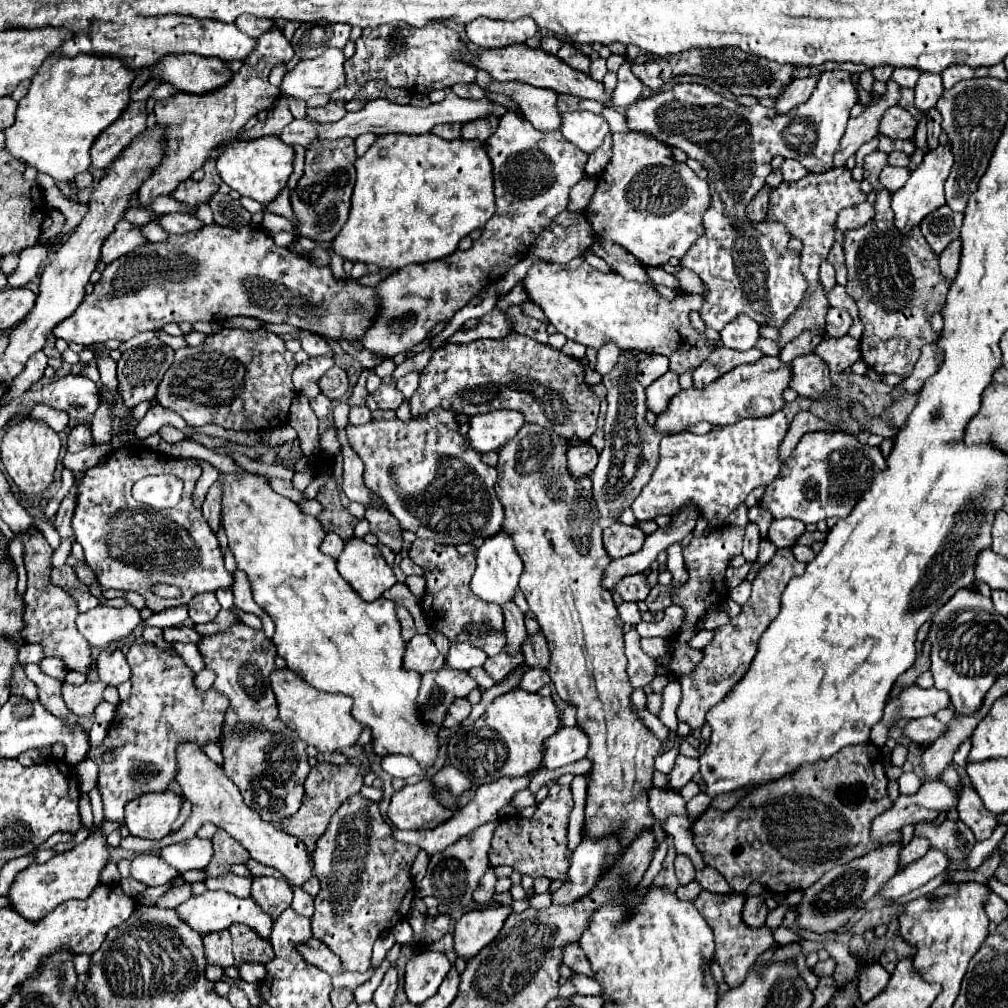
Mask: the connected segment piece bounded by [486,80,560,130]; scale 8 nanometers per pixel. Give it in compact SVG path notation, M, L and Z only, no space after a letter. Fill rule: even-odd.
M492 80L486 90L512 98L524 110L524 116L532 126L540 130L560 128L560 114L556 110L558 96L556 92L548 88L534 88L522 82L500 82L500 80Z

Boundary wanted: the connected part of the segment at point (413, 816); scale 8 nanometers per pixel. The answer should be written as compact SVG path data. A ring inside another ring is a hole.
M420 780L412 786L406 784L402 790L394 792L388 806L388 818L400 830L434 828L442 824L446 812L448 810L436 798L430 780Z

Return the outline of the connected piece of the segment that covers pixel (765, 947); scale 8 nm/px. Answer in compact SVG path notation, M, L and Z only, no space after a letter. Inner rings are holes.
M704 890L704 892L694 900L696 908L702 910L702 904L704 904L706 900L714 900L714 902L720 906L720 916L718 916L716 920L708 920L710 928L712 928L712 926L722 926L722 932L714 936L714 940L716 940L714 960L722 966L724 978L726 978L728 986L730 986L730 988L736 988L736 986L740 986L740 984L744 982L748 968L750 968L764 952L768 952L770 948L774 948L776 942L774 942L772 930L770 930L766 924L760 926L760 928L750 928L748 924L742 922L742 906L744 906L744 900L746 900L746 896L744 896L742 892L734 892L734 894L714 894L714 892L706 892L706 890Z

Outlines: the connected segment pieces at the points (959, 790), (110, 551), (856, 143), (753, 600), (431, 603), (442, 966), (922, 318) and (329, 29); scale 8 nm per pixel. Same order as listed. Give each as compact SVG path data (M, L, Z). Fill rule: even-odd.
M952 766L942 772L942 780L956 790L958 816L964 824L970 826L976 840L980 842L980 840L990 838L994 828L998 826L998 814L986 810L986 806L980 802L980 796L976 794L976 790L972 786L966 786Z
M144 444L116 448L116 452L106 456L104 462L86 470L86 474L78 482L78 496L76 496L76 510L74 510L74 518L72 518L72 530L74 530L76 542L82 544L82 548L84 548L86 564L94 570L102 588L120 588L120 590L138 592L140 596L146 598L146 604L152 612L160 612L164 608L188 604L194 594L216 592L218 588L232 586L234 578L224 568L224 556L220 552L216 534L206 524L202 510L194 508L194 504L192 504L192 490L194 490L200 474L202 474L202 468L196 464L194 458L172 458L172 456L166 456L166 454L152 450ZM150 474L176 474L176 476L180 476L186 484L186 490L184 490L186 500L182 500L176 508L170 508L170 510L156 510L148 504L136 502L130 494L130 488L140 476L150 476ZM156 584L178 586L182 590L182 596L180 598L160 598L152 592L152 586L156 586Z
M888 80L888 90L882 96L882 100L878 104L866 108L866 112L860 114L858 118L850 118L848 130L846 130L848 134L842 138L840 148L834 154L834 162L832 162L834 166L846 166L846 160L850 156L854 156L856 150L864 142L872 140L878 134L878 124L880 124L880 118L882 118L884 110L888 106L894 106L898 102L898 98L900 98L900 88L892 80Z
M778 548L774 558L758 570L758 574L752 582L752 594L750 594L748 602L742 604L742 612L736 618L732 618L732 622L728 622L716 630L714 640L704 648L704 662L700 662L700 666L696 666L696 670L688 678L680 678L682 702L676 712L680 722L686 722L690 728L700 728L704 724L706 712L712 706L716 706L722 698L726 698L730 694L730 690L734 688L734 684L738 684L746 676L746 672L756 656L758 640L760 640L762 632L768 628L768 624L780 612L780 596L782 596L786 584L790 582L792 576L802 574L804 568L806 568L806 564L792 558L790 548Z
M420 538L412 542L408 556L412 558L414 564L418 564L424 570L426 590L422 596L422 610L426 614L428 626L442 632L452 644L468 642L484 650L488 656L496 656L504 648L502 608L492 606L488 602L480 602L480 598L472 594L468 584L476 568L476 556L474 554L460 556L454 546L436 544L432 540Z
M418 952L406 962L404 992L412 1004L422 1004L436 994L438 986L446 978L450 962L442 952Z
M874 150L864 158L864 178L870 180L884 196L878 196L874 202L876 216L872 222L844 234L844 254L848 266L846 292L858 304L860 320L866 328L860 340L862 360L880 376L898 374L904 378L912 372L922 346L936 342L936 332L930 328L930 316L942 310L950 280L940 278L938 254L930 250L918 228L908 238L900 238L900 234L896 234L890 192L878 184L878 172L886 166L886 156L886 152Z
M316 20L316 22L304 22L292 38L292 48L300 60L316 58L326 48L344 48L350 36L350 28L344 24L328 22L328 20Z

